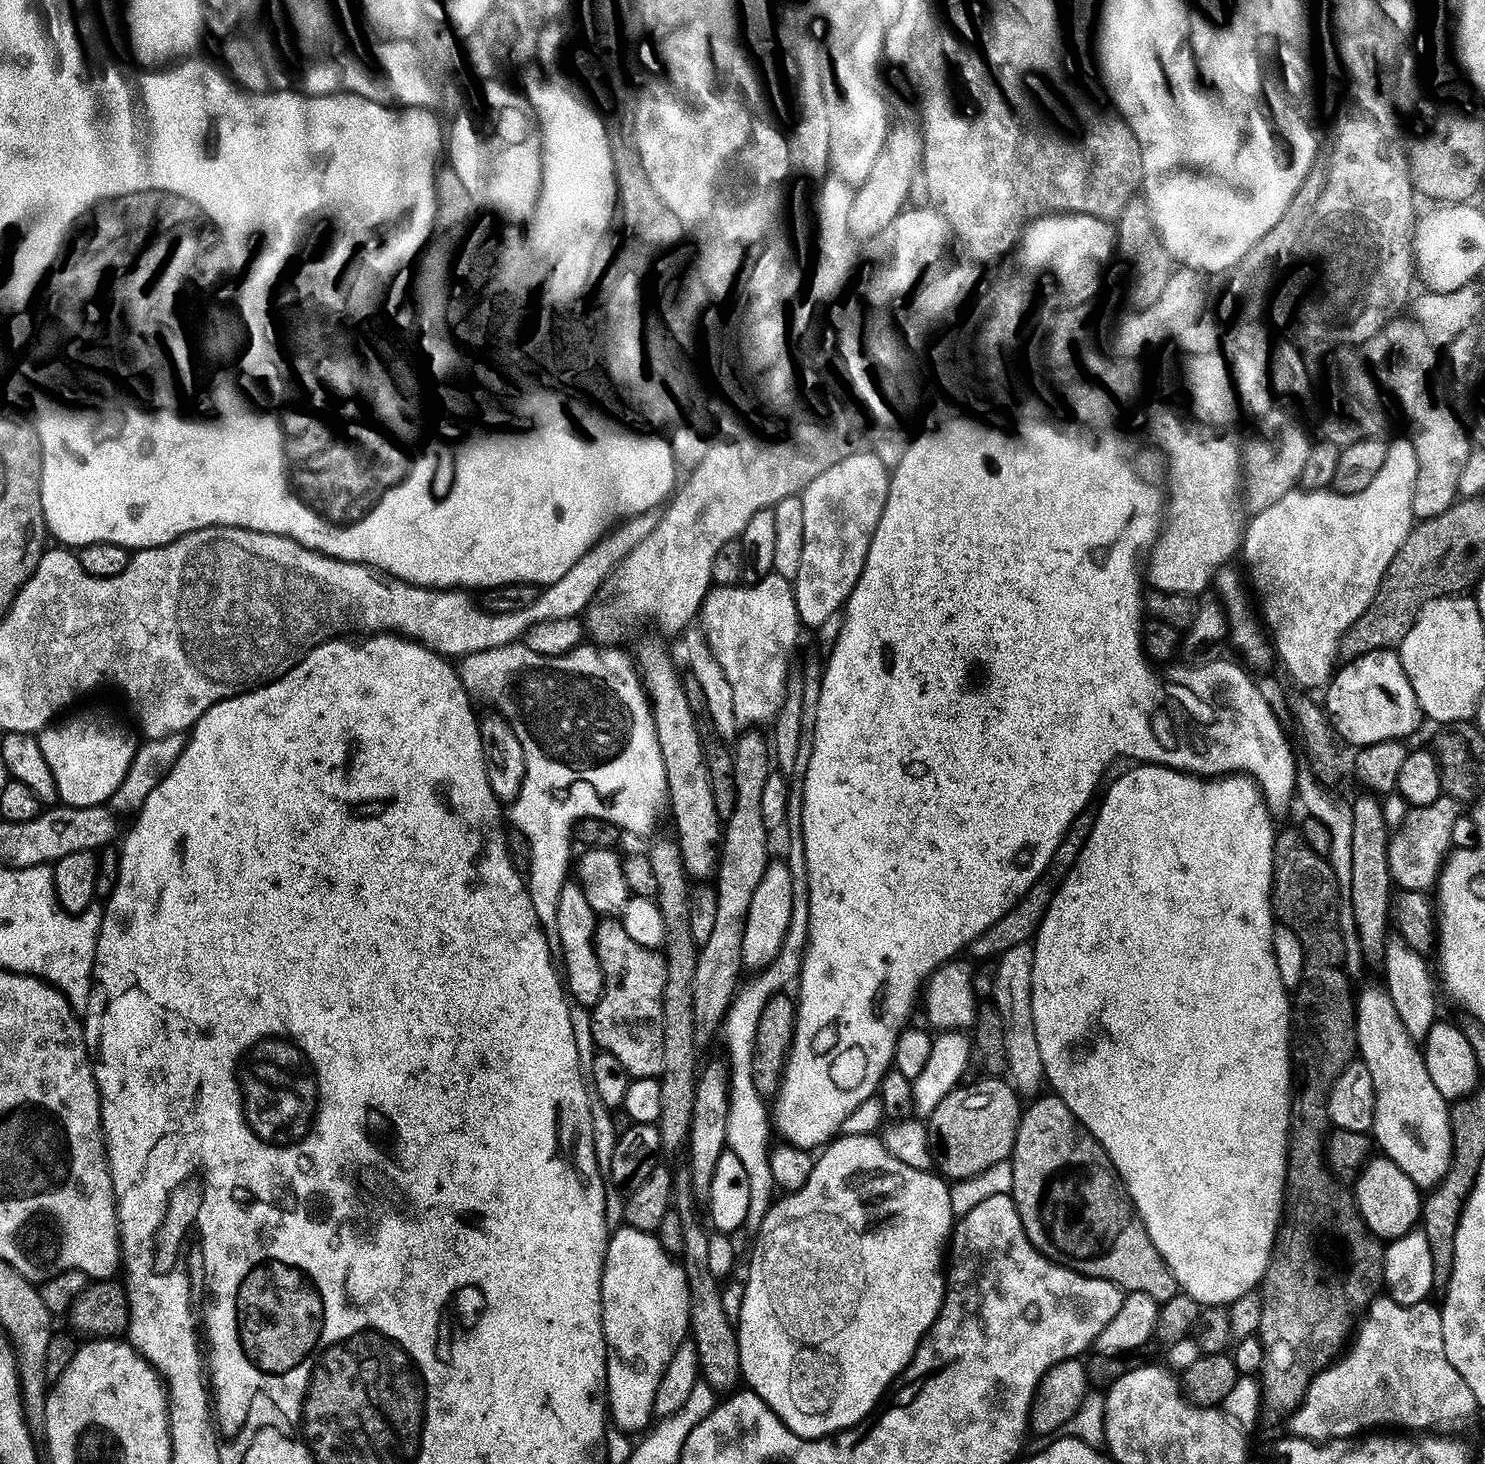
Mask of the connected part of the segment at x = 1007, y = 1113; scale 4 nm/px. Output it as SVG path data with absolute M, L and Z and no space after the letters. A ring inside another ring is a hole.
M988 1079L992 1080L976 1080L973 1084L961 1083L946 1094L942 1102L934 1107L932 1115L927 1117L931 1139L938 1145L939 1171L949 1181L978 1176L988 1167L1007 1161L1012 1155L1020 1125L1021 1097L1007 1079Z

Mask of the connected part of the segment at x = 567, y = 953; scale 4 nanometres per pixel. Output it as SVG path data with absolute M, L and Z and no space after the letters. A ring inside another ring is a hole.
M566 882L558 894L558 942L562 946L562 954L558 957L562 965L562 982L566 992L575 1003L589 1010L595 1008L598 998L602 998L604 975L598 962L598 954L594 950L594 934L598 914L586 902L586 894L582 894L579 883Z

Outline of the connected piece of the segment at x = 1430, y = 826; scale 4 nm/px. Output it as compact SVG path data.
M1441 794L1426 806L1407 809L1408 813L1405 814L1400 829L1391 833L1388 842L1388 869L1392 875L1392 883L1397 889L1424 892L1435 885L1436 878L1453 847L1452 831L1456 828L1460 808L1461 801L1455 800L1453 796Z

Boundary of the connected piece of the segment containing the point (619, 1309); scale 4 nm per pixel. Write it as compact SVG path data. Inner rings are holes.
M620 1226L608 1238L600 1293L608 1347L606 1408L616 1428L640 1434L654 1420L654 1394L658 1394L670 1358L690 1332L686 1274L653 1233Z

